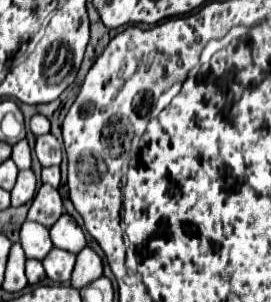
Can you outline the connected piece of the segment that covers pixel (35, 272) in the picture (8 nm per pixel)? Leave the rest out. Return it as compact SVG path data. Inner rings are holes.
M26 259L26 277L28 283L40 283L46 277L42 263L36 259Z

